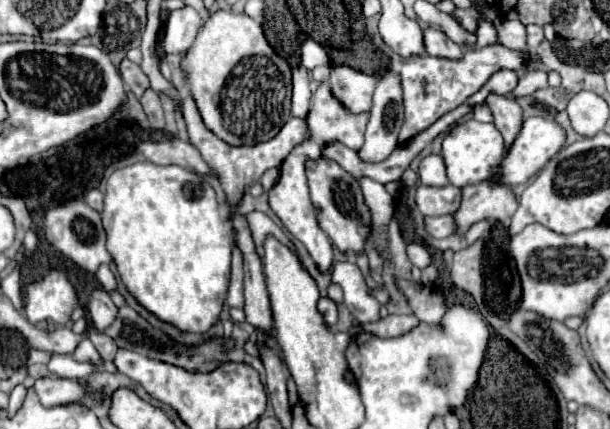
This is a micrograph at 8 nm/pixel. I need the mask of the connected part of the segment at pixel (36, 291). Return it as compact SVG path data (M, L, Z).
M57 270L27 286L25 312L31 322L53 320L55 324L67 324L75 308L77 294L71 282Z

